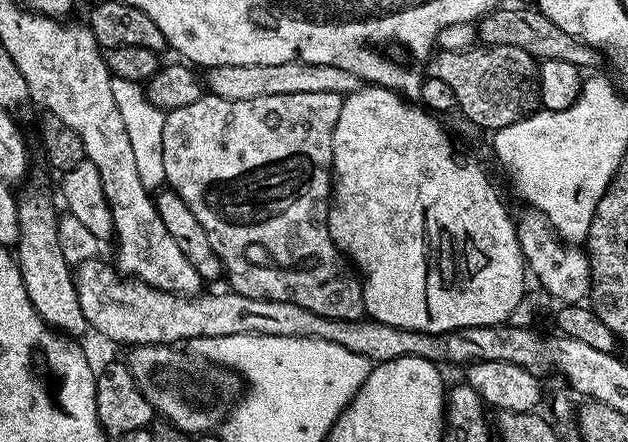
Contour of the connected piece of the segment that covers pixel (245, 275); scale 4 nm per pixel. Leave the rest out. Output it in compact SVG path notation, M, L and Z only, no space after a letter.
M204 94L197 102L167 113L165 134L161 138L161 150L165 154L166 187L172 192L178 192L185 206L193 210L193 218L197 218L197 222L201 222L201 226L209 234L209 242L223 263L225 280L231 283L228 284L230 291L245 294L245 298L291 302L293 306L303 306L305 310L313 310L313 314L321 314L325 318L364 319L363 285L360 277L333 242L327 225L327 212L331 209L333 195L333 130L337 126L342 105L343 97L337 94L269 94L262 98L249 98L249 102L229 102L229 98Z

